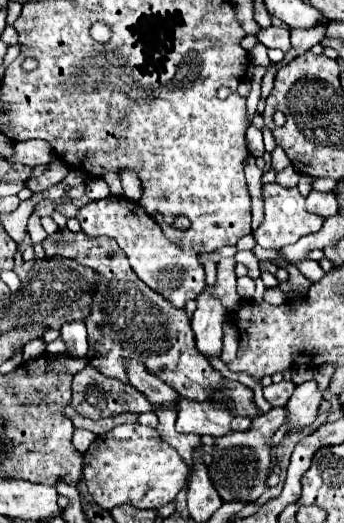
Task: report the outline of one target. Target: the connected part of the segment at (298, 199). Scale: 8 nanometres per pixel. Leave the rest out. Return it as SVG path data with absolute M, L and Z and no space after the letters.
M267 183L263 185L263 223L259 225L257 231L253 231L253 237L257 245L267 247L267 249L279 249L291 243L297 243L303 235L317 233L323 225L323 219L319 215L313 215L305 209L305 197L299 195L297 187L281 187L277 183Z

